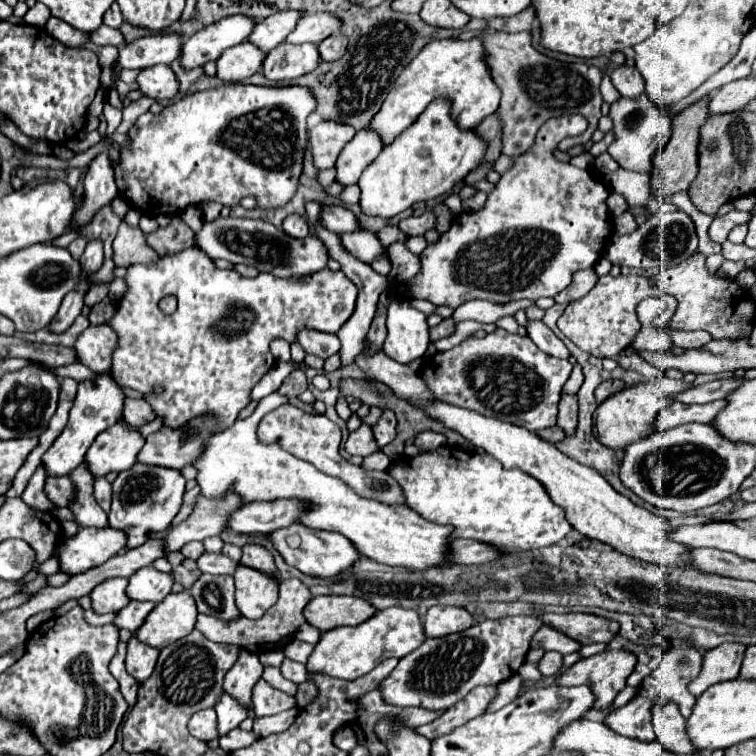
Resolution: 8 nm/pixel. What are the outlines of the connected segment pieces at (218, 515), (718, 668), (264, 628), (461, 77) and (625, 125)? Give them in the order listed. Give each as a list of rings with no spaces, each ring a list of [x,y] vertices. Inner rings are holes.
[[[227,492],[223,500],[209,500],[205,496],[199,496],[193,514],[185,522],[173,526],[163,538],[163,542],[167,544],[167,554],[179,552],[193,540],[219,536],[227,526],[227,516],[235,512],[235,508],[241,508],[241,504],[239,496],[235,496],[233,492]]]
[[[723,642],[717,648],[709,650],[705,654],[699,678],[695,678],[689,684],[689,692],[699,698],[709,686],[737,678],[739,670],[741,670],[741,660],[743,660],[745,648],[747,648],[745,644]]]
[[[291,578],[291,580],[281,580],[279,582],[279,600],[267,610],[267,614],[259,620],[249,620],[249,618],[239,618],[235,622],[223,622],[223,620],[217,620],[213,616],[205,616],[205,614],[199,614],[197,616],[197,624],[195,628],[207,638],[207,640],[213,640],[217,644],[235,644],[243,650],[249,650],[253,654],[261,654],[261,652],[267,652],[271,648],[279,648],[279,644],[283,646],[285,642],[289,642],[297,628],[301,624],[305,624],[305,616],[303,616],[303,608],[309,604],[311,600],[311,592],[309,588],[297,580],[297,578]]]
[[[479,38],[429,42],[395,80],[381,110],[369,122],[369,130],[379,136],[383,146],[389,146],[419,118],[421,112],[425,112],[425,108],[435,98],[447,98],[451,102],[451,118],[459,124],[461,130],[475,130],[487,116],[497,110],[501,92],[487,70],[485,48]]]
[[[643,94],[643,96],[635,98],[635,100],[619,98],[615,104],[611,104],[609,116],[613,120],[613,132],[615,132],[617,138],[609,146],[607,152],[613,156],[613,160],[621,168],[651,174],[651,156],[659,148],[659,144],[663,144],[663,146],[667,144],[669,134],[671,134],[671,120],[667,118],[667,108],[657,108]]]

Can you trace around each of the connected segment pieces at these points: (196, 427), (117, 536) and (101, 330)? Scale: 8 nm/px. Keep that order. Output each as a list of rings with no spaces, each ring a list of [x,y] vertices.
[[[211,416],[195,418],[181,430],[161,428],[147,436],[137,462],[181,470],[191,464],[199,452],[203,452],[203,444],[209,436],[213,436],[213,428],[215,420]]]
[[[81,528],[73,538],[67,538],[57,554],[61,572],[75,576],[105,564],[125,546],[123,532],[115,528]]]
[[[89,326],[73,344],[75,356],[79,364],[85,364],[97,374],[109,372],[111,368],[111,354],[117,346],[117,334],[107,326]]]

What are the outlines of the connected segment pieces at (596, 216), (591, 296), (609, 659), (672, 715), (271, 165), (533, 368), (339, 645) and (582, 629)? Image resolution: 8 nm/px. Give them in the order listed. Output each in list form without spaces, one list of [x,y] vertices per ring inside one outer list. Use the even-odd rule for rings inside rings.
[[[559,116],[559,118],[551,118],[547,120],[541,130],[537,132],[537,138],[535,138],[535,144],[525,152],[521,154],[513,166],[501,174],[501,180],[493,186],[493,190],[489,192],[487,196],[487,202],[485,206],[479,210],[479,212],[463,212],[457,216],[459,224],[451,224],[451,228],[439,236],[439,240],[435,244],[429,244],[421,254],[419,254],[419,260],[421,260],[421,270],[419,270],[419,276],[415,276],[415,280],[409,280],[409,284],[405,284],[405,292],[403,292],[403,298],[421,298],[421,300],[429,300],[433,302],[435,306],[449,306],[449,308],[457,308],[461,306],[463,302],[467,300],[475,300],[475,298],[483,298],[483,300],[489,300],[489,302],[497,302],[497,304],[505,304],[505,302],[513,302],[513,300],[521,300],[521,298],[529,298],[529,300],[537,300],[541,296],[555,296],[559,294],[561,290],[565,290],[569,284],[571,284],[571,278],[573,278],[573,272],[577,270],[585,270],[585,268],[591,268],[603,254],[603,248],[605,248],[605,242],[613,230],[613,224],[611,224],[611,214],[607,212],[607,196],[609,196],[609,188],[603,186],[599,180],[595,180],[589,170],[581,170],[577,166],[571,166],[571,164],[563,164],[559,160],[553,158],[553,152],[557,150],[557,144],[567,138],[567,136],[579,136],[581,132],[585,132],[587,128],[587,120],[581,118],[581,116]]]
[[[603,276],[597,280],[597,284],[593,286],[593,290],[583,296],[581,300],[571,302],[563,316],[557,320],[557,328],[573,342],[577,344],[581,350],[599,356],[599,358],[609,358],[619,354],[623,348],[627,348],[631,344],[631,340],[635,338],[635,334],[641,328],[641,322],[637,318],[637,304],[643,298],[656,296],[659,294],[655,288],[651,288],[649,280],[645,276]]]
[[[605,650],[591,658],[581,658],[567,668],[559,678],[559,686],[587,684],[597,698],[595,710],[605,710],[625,688],[625,680],[633,672],[635,664],[635,654],[627,650]]]
[[[677,704],[655,706],[653,710],[653,728],[657,742],[663,744],[669,752],[699,752],[687,736],[687,720],[681,716]]]
[[[225,84],[215,90],[183,96],[161,114],[143,114],[129,128],[129,144],[121,146],[119,160],[113,162],[115,182],[123,200],[145,216],[179,214],[187,206],[201,202],[239,204],[245,196],[255,196],[259,208],[277,208],[289,202],[297,190],[303,152],[309,148],[305,120],[315,110],[315,98],[303,86],[243,86]]]
[[[497,328],[493,334],[487,334],[483,338],[471,336],[447,352],[437,352],[431,364],[425,364],[425,368],[421,370],[421,378],[427,382],[431,392],[439,396],[439,400],[443,402],[469,408],[469,410],[481,412],[483,416],[491,416],[491,418],[527,428],[529,432],[537,432],[537,430],[555,426],[561,388],[567,382],[571,368],[573,366],[567,360],[559,360],[559,358],[547,356],[545,352],[539,352],[539,348],[535,348],[529,336],[517,336],[503,328]]]
[[[385,608],[359,626],[341,626],[341,628],[333,628],[333,630],[325,632],[307,662],[307,670],[323,672],[333,678],[355,680],[355,678],[361,678],[363,674],[371,672],[379,662],[383,662],[387,658],[407,656],[409,652],[419,648],[425,642],[425,638],[427,636],[425,636],[421,618],[415,610]]]
[[[541,614],[539,618],[583,646],[593,642],[609,644],[619,634],[619,622],[593,614]]]

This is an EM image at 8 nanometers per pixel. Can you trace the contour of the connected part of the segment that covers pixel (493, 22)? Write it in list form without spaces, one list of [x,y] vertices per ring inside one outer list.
[[[529,6],[523,12],[519,12],[517,16],[511,18],[491,18],[487,22],[489,28],[493,30],[505,30],[505,32],[523,32],[523,30],[531,30],[531,24],[535,20],[535,10]]]

